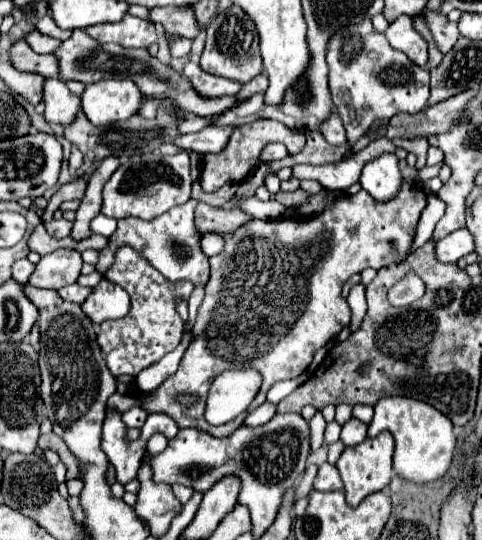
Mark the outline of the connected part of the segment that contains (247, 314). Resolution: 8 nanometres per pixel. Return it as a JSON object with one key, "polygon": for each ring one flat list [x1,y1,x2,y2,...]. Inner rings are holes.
{"polygon":[[402,182,400,192,396,194,396,198,392,198,392,200,388,200,388,202,378,202,378,200,374,200,372,196,368,196,368,192,360,190,360,192,354,194,354,196,342,196,342,198,338,198,336,204,334,204,332,208,328,208,326,212,322,212,322,214,318,214,318,216,314,216,314,218,308,218,308,220,280,218,280,220,272,220,272,222,266,222,266,220,252,220,252,222,244,224,242,228,238,228,234,234,224,236,226,244,224,244,222,254,210,258,210,268,214,270,212,276,220,276,220,278,222,278,222,284,220,284,220,288,218,288,216,292,214,292,214,290,206,290,206,294,224,294,224,306,228,308,228,314,224,316,224,314,216,312,216,310,218,310,216,300,212,302,212,308,214,308,214,310,212,310,210,314,204,314,204,312,202,312,202,310,208,310,208,306,206,306,206,308,200,308,200,314,198,314,196,324,194,324,194,328,192,328,192,334,194,334,194,336,192,336,192,342,190,342,190,346,188,346,188,350,186,350,186,354,184,354,184,358,182,358,182,362,180,362,180,366,178,366,178,372,176,372,174,376,166,378,166,380,164,380,156,390,152,390,152,392,136,392,136,394,120,394,120,392,114,392,114,394,108,398,108,410,114,410,114,412,118,412,118,414,124,414,126,410,130,410,130,408,134,408,134,406,140,406,140,408,144,408,148,414,168,414,170,418,176,420,178,428,198,428,198,430,206,430,206,432,210,432,212,436,216,436,216,438,230,436,230,434,232,434,232,432,234,432,234,430,244,422,244,418,248,416,248,412,254,410,254,408,258,408,258,406,266,400,266,392,270,390,270,386,272,386,274,382,298,378,298,376,308,368,308,364,310,364,310,360,312,360,312,354,314,354,318,348,326,346,330,338,338,336,338,332,340,332,344,326,350,324,350,308,348,308,348,302,342,298,342,284,344,284,352,274,358,274,358,272,362,272,362,270,366,270,366,268,376,268,376,270,378,270,378,268,382,268,382,266,402,264,402,262,408,258,408,254,412,254,410,246,412,246,412,242,414,242,416,226,418,226,418,220,420,220,420,214,422,214,424,208,426,208,426,194,424,194,424,190,422,190,420,186,416,186,416,184],[230,368,254,368,254,370,258,370,258,372,262,374,262,386,260,386,256,398,252,400,252,404,248,406,246,412,242,412,238,418,234,418,234,420,228,422,228,424,222,424,222,426,210,426,204,418,208,390,210,390,214,378,216,378,220,372,230,370],[176,392,196,392,196,394,200,396,200,404,194,404,188,408,178,406,178,404,176,404]]}

